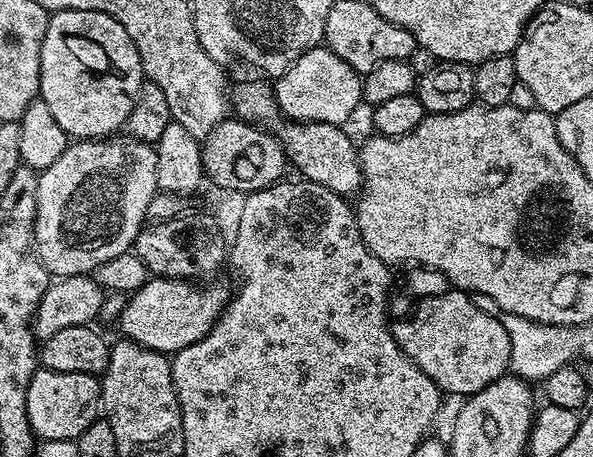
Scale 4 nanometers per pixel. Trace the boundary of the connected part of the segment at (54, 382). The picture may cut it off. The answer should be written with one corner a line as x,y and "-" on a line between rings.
38,369
26,389
26,417
37,440
77,440
101,414
100,379
86,373
58,373

